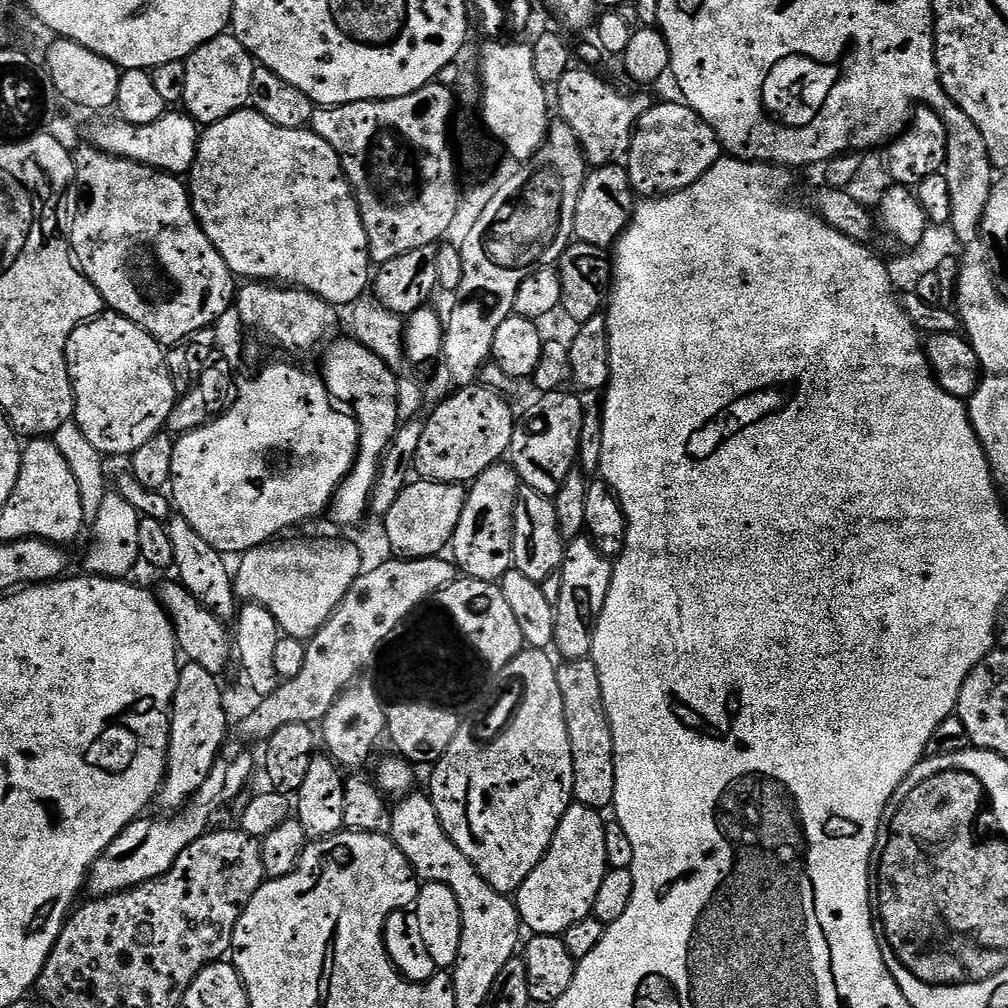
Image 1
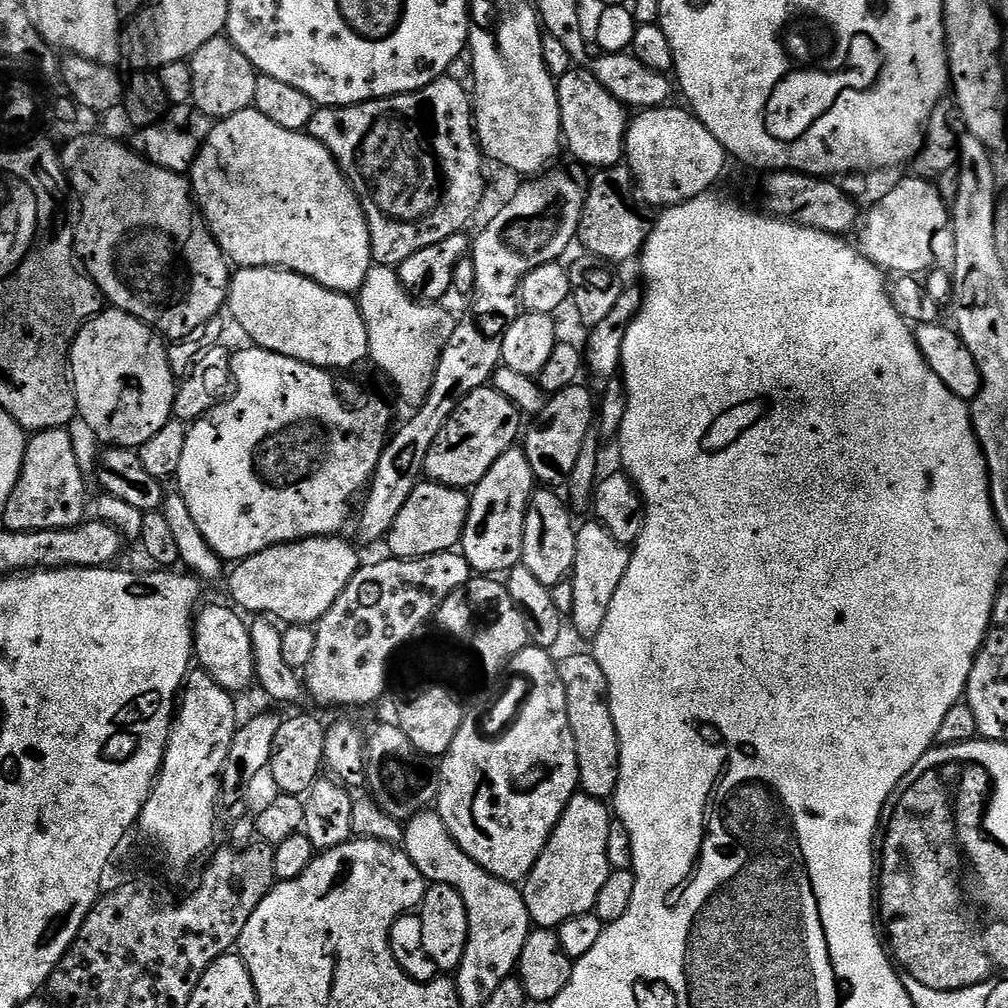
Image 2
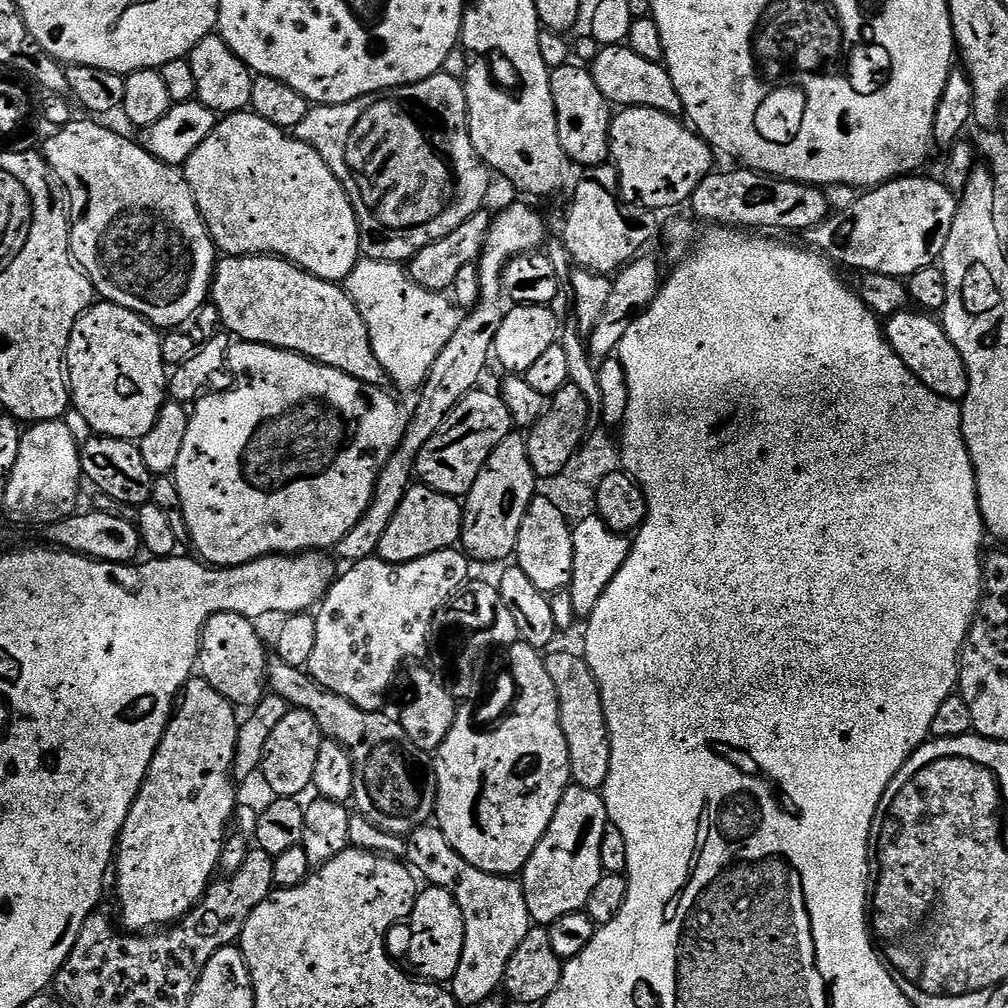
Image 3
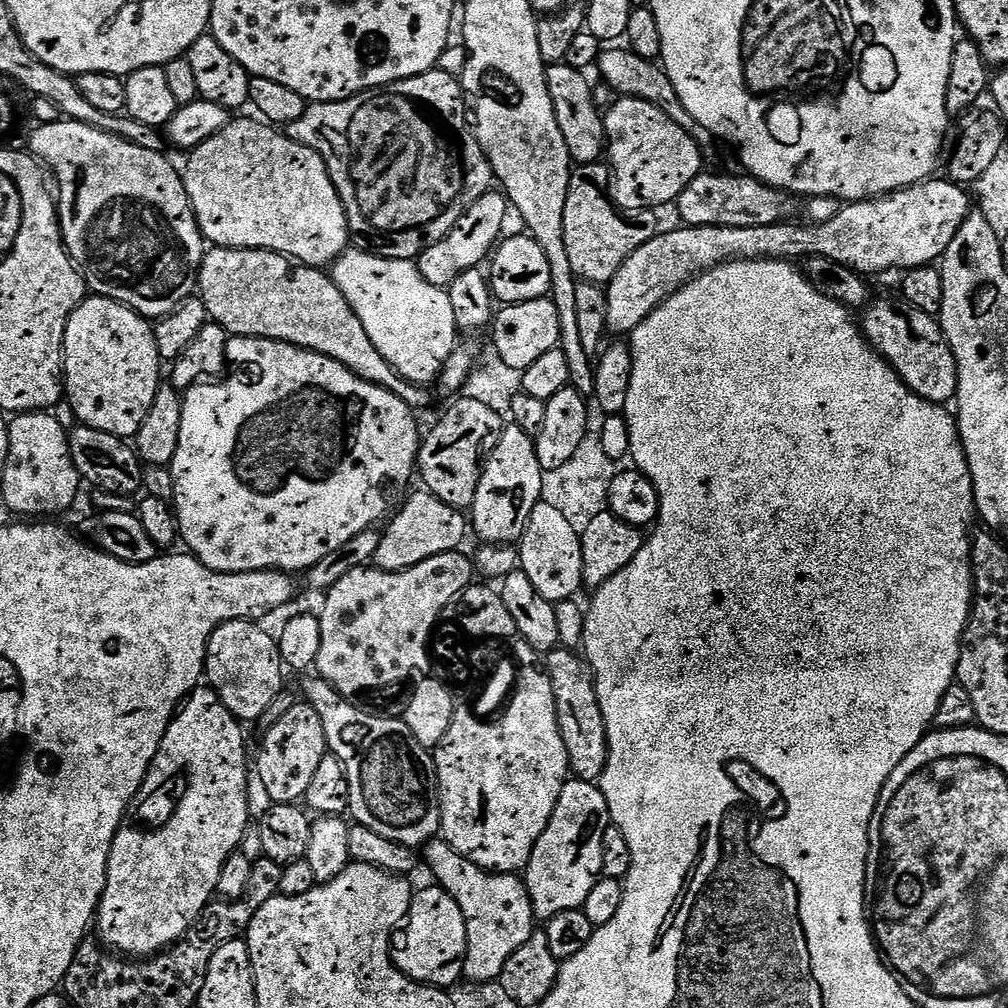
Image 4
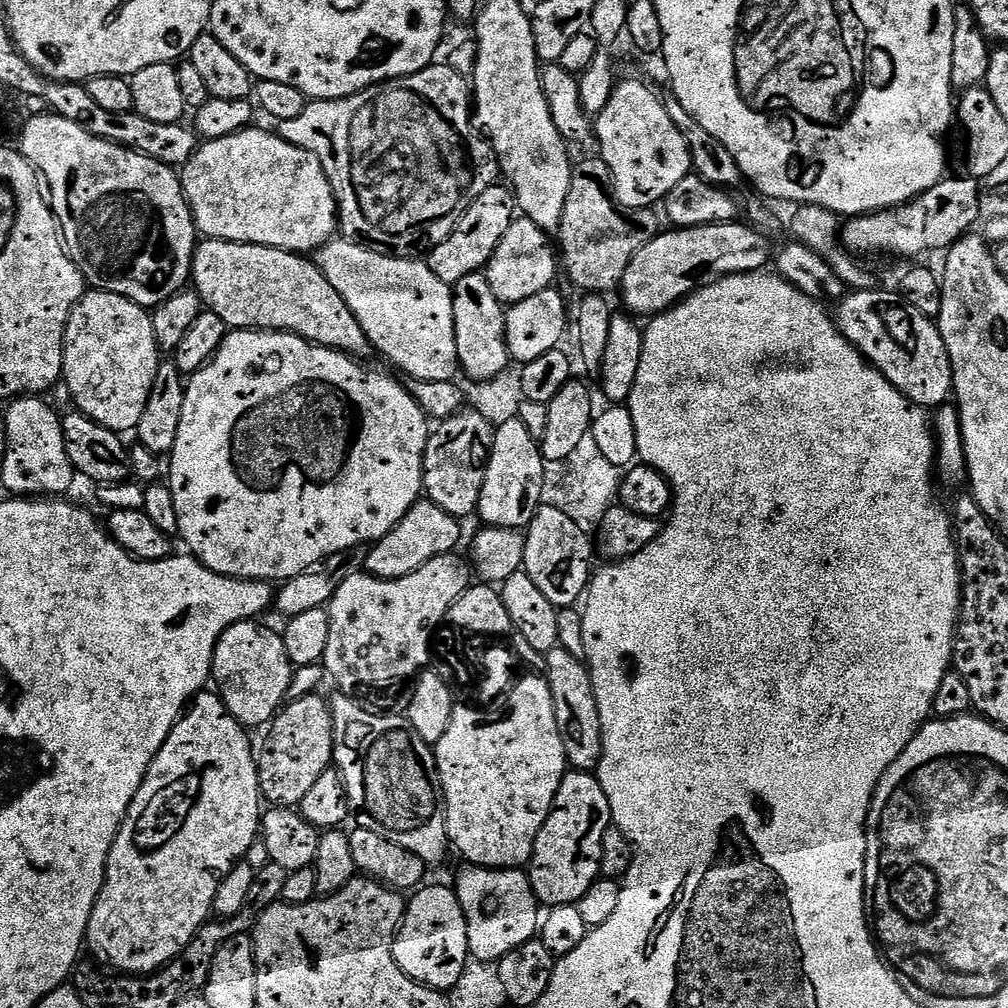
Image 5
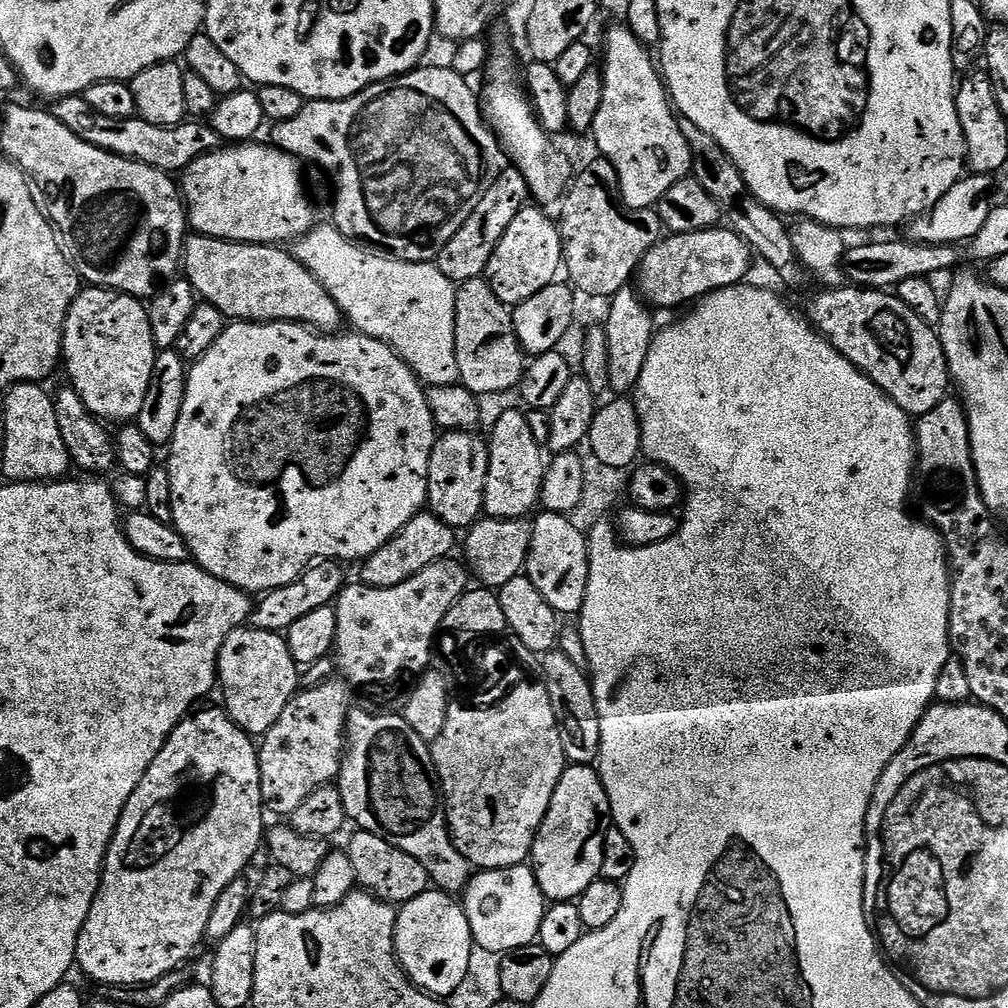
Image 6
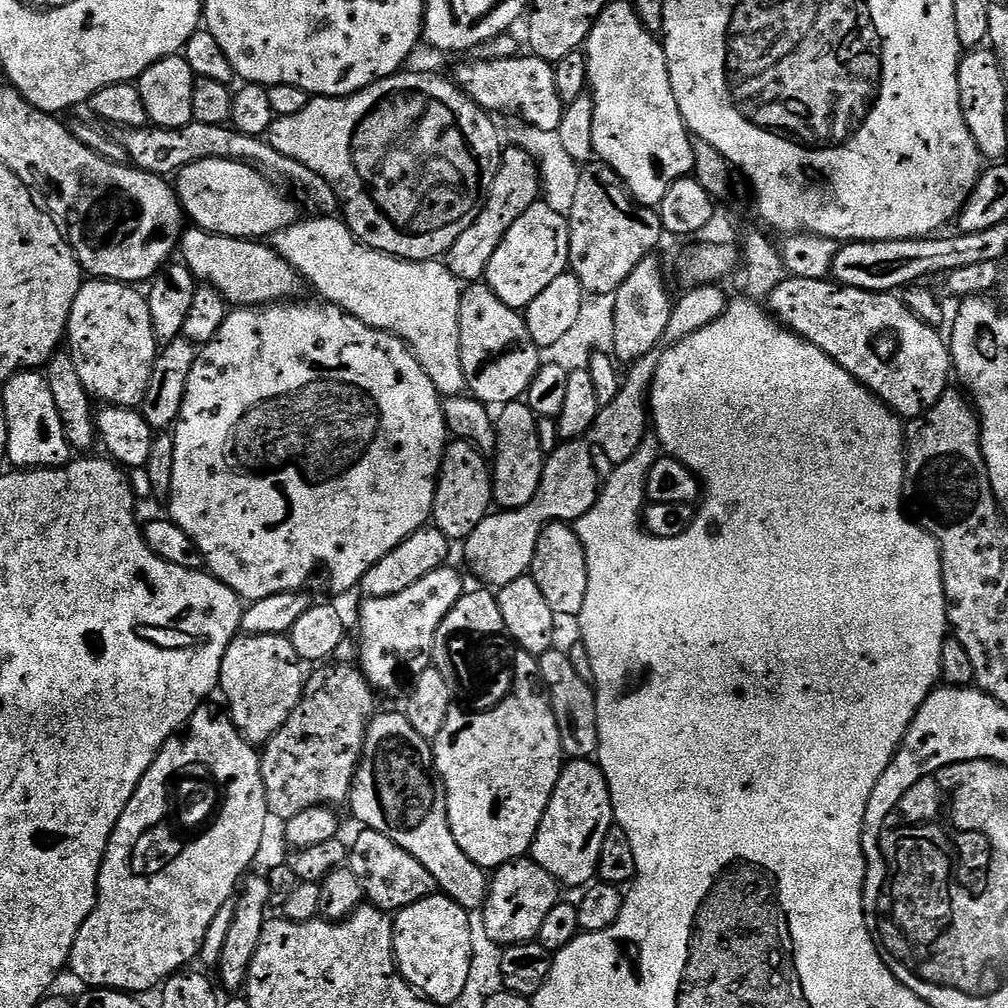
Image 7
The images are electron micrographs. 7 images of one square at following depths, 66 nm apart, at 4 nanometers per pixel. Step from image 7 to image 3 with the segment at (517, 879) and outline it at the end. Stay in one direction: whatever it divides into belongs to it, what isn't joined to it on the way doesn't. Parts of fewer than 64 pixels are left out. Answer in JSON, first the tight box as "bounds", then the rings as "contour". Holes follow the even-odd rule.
{"bounds":[406,826,534,1006],"contour":[[[436,826],[413,830],[406,840],[406,860],[421,877],[424,875],[428,879],[431,887],[446,889],[454,902],[458,902],[458,910],[462,910],[464,919],[464,945],[462,962],[458,962],[458,970],[450,982],[450,991],[456,997],[457,1005],[479,1006],[495,993],[492,992],[495,988],[503,985],[510,954],[518,950],[522,938],[526,938],[534,926],[526,910],[523,887],[515,879],[495,876],[470,866],[470,862],[459,856],[450,842],[446,842]]]}

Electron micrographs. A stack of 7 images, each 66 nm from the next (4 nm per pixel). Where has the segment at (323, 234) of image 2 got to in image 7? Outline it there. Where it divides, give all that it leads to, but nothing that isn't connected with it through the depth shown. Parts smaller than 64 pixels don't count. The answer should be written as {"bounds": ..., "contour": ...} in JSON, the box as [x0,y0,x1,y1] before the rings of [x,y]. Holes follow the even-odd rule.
{"bounds":[174,160,298,241],"contour":[[[199,160],[180,169],[174,180],[174,187],[185,217],[195,227],[214,235],[255,241],[257,238],[271,238],[298,220],[295,206],[286,197],[280,196],[279,190],[271,183],[275,184],[265,173],[242,160]]]}

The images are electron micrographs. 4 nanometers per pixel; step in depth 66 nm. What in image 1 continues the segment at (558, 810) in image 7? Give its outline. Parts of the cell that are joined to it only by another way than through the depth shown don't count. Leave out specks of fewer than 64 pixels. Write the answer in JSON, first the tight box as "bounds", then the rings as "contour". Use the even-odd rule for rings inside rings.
{"bounds":[514,804,610,937],"contour":[[[571,804],[550,842],[548,853],[515,892],[514,903],[521,925],[529,933],[563,937],[574,922],[582,922],[592,915],[598,886],[602,886],[602,878],[610,871],[606,858],[606,820],[600,816],[603,815],[595,808]]]}

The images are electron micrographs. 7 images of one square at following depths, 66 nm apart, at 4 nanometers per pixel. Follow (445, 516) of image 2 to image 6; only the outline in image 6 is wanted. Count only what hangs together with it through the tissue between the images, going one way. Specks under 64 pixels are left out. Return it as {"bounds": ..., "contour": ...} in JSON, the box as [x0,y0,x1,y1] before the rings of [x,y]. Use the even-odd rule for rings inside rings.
{"bounds":[359,510,457,588],"contour":[[[431,510],[420,512],[401,532],[386,546],[382,546],[373,556],[359,565],[359,583],[368,584],[372,588],[389,588],[406,582],[406,578],[414,578],[426,566],[439,560],[449,559],[453,555],[452,547],[456,544],[457,529],[451,528],[442,518],[438,518]]]}

